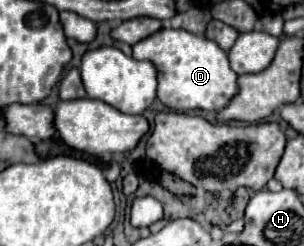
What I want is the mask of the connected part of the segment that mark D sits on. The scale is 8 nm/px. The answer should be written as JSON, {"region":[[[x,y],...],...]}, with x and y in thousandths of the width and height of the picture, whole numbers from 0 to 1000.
{"region":[[[533,114],[526,130],[461,163],[434,187],[447,244],[493,244],[520,268],[520,398],[539,431],[612,455],[612,447],[684,447],[724,455],[783,382],[783,301],[750,260],[750,220],[678,146],[625,138],[612,122]]]}

